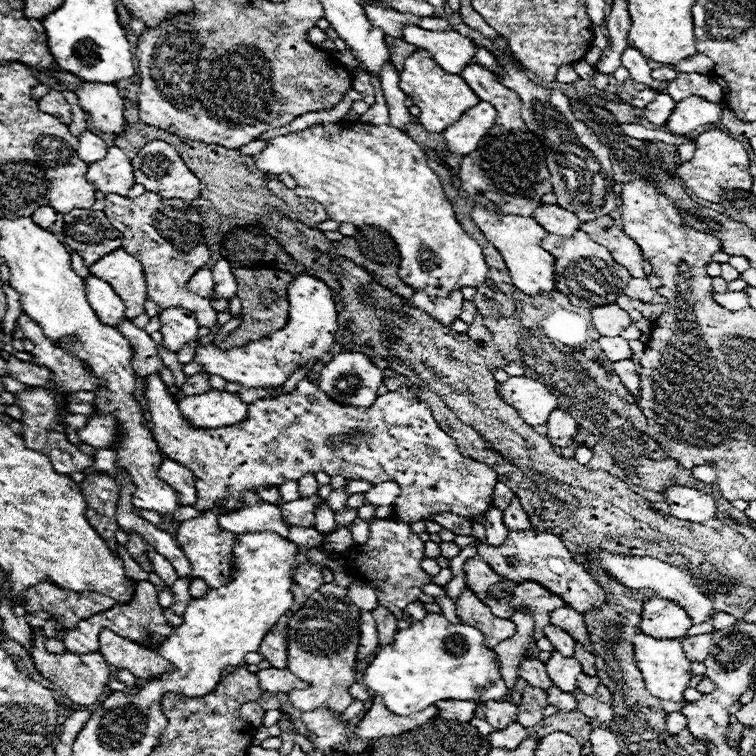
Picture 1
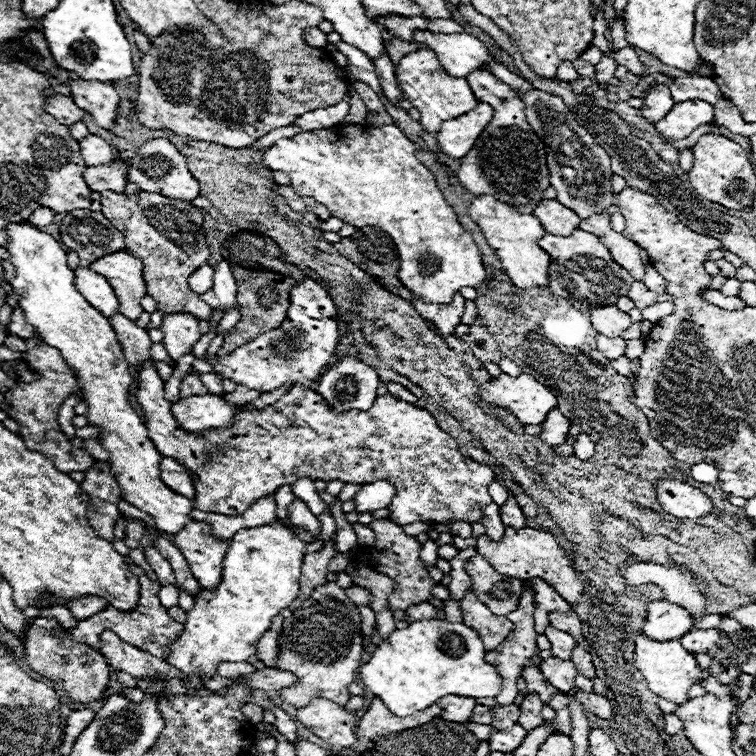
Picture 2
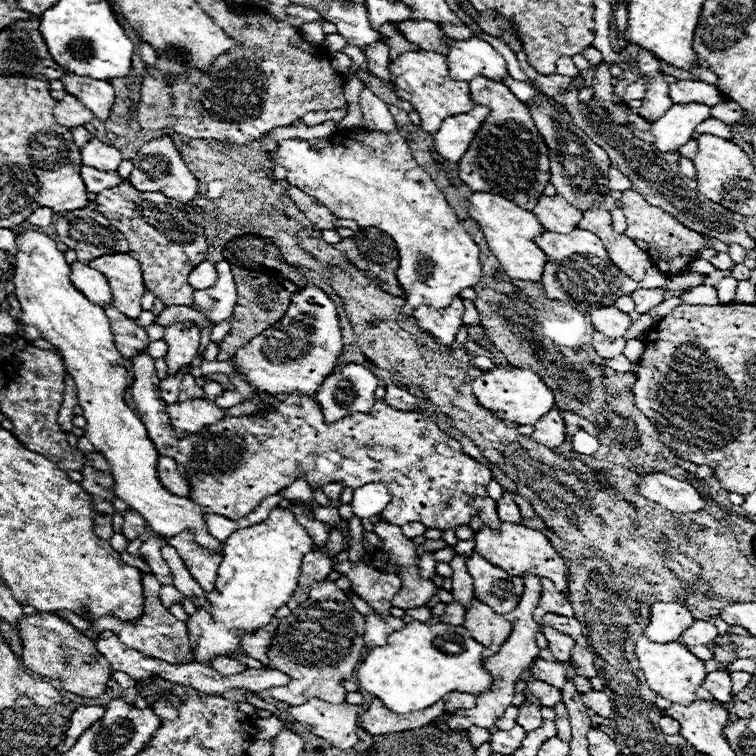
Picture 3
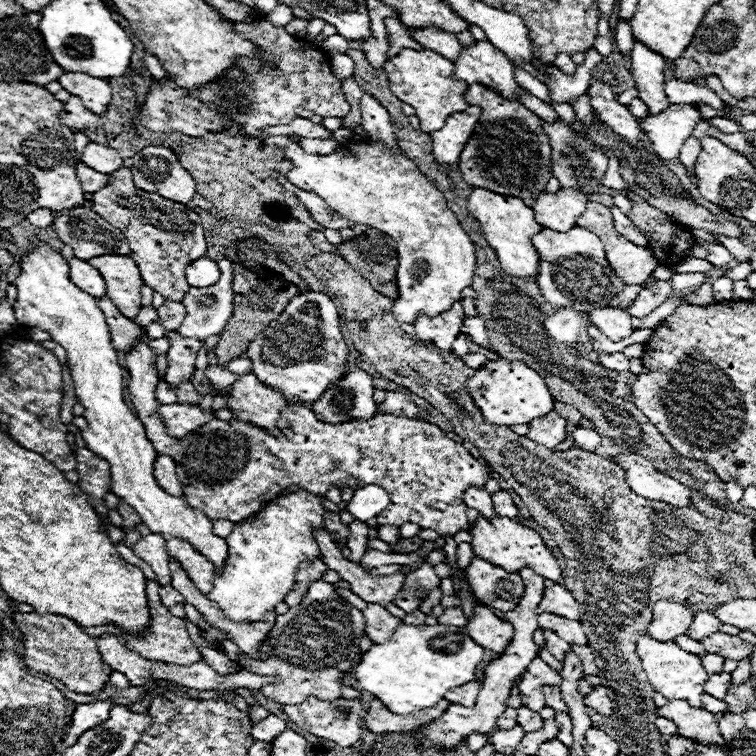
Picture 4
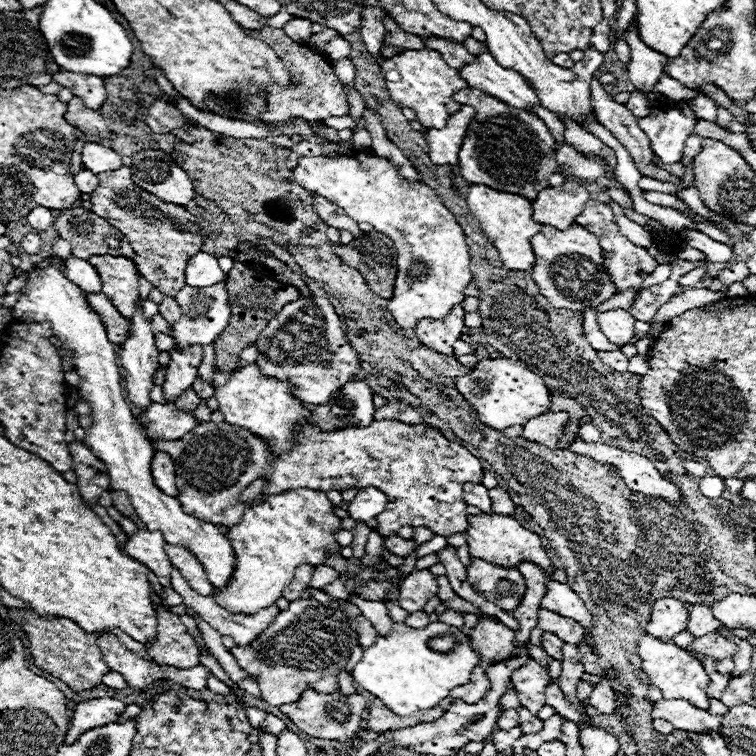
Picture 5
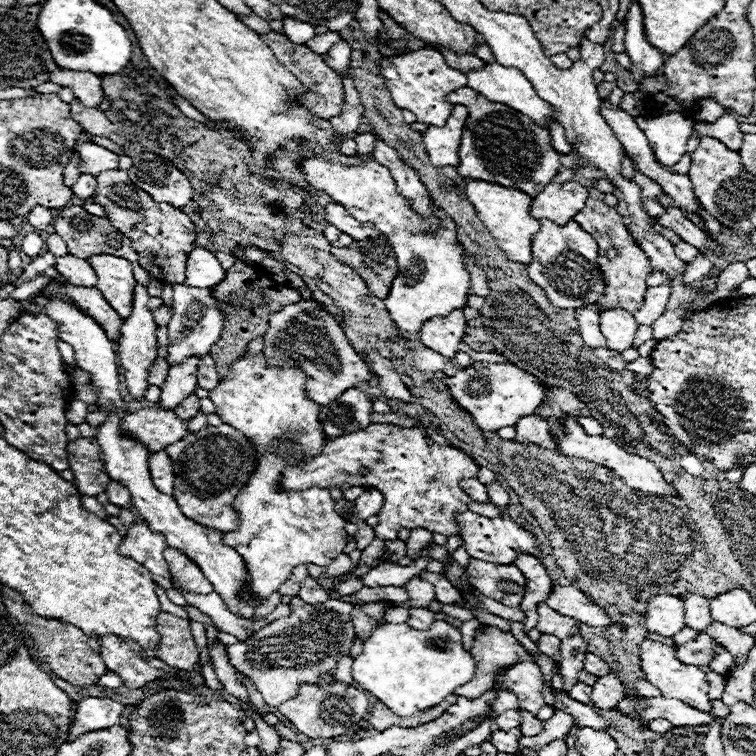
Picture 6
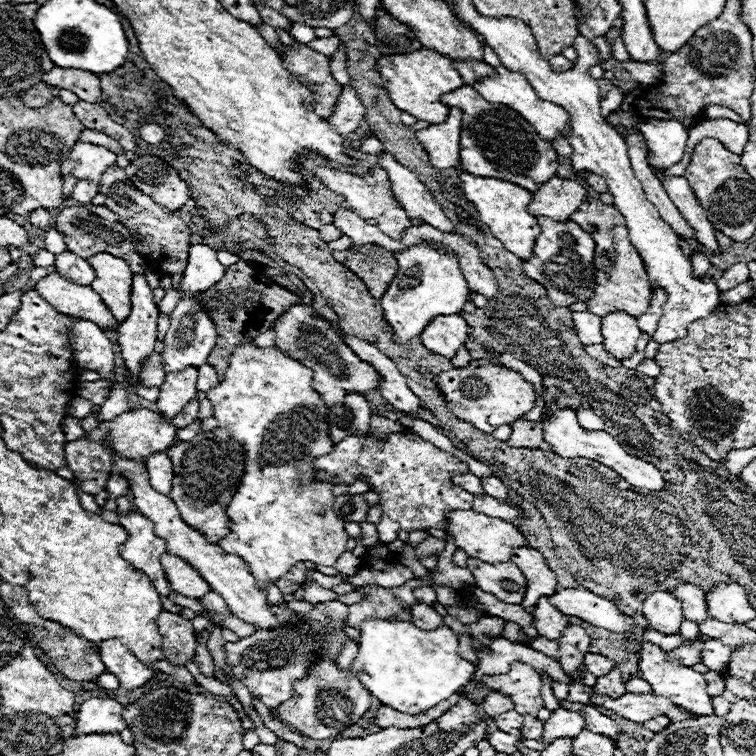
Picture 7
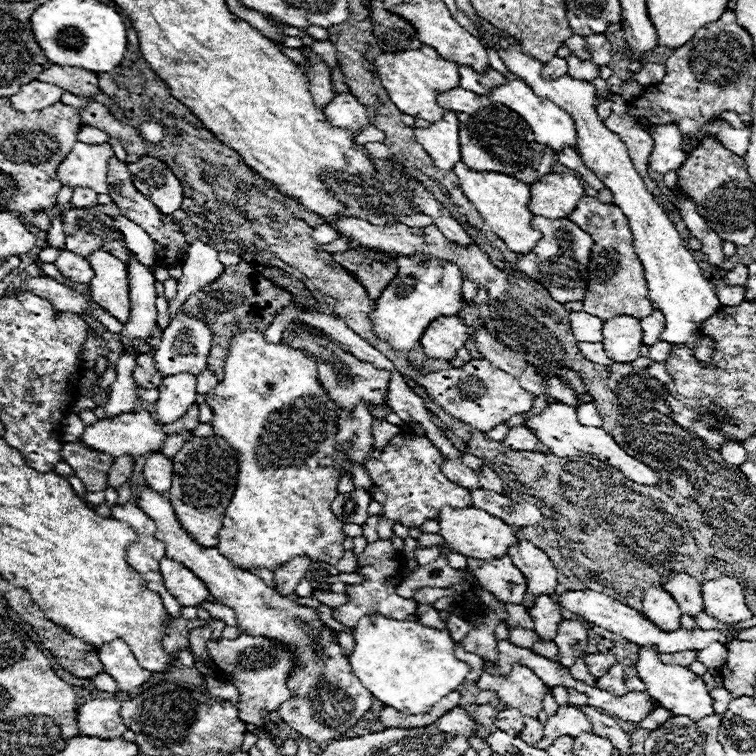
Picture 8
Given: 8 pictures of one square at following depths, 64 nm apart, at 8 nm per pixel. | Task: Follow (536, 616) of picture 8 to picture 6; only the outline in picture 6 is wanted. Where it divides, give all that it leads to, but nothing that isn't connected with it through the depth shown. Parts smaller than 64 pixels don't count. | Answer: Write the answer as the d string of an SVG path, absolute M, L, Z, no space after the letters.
M542 602L542 604L538 604L538 624L536 624L536 630L542 632L542 634L558 636L562 640L568 634L578 632L578 626L576 626L574 618L562 616L556 610L552 610L546 602Z

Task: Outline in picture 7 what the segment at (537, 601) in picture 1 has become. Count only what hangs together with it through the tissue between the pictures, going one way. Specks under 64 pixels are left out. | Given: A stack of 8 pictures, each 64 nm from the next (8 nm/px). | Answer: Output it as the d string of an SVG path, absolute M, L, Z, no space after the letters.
M564 588L550 596L550 602L568 616L578 616L584 622L618 632L618 634L630 634L634 628L634 618L622 612L614 602L608 598L602 598L586 588Z

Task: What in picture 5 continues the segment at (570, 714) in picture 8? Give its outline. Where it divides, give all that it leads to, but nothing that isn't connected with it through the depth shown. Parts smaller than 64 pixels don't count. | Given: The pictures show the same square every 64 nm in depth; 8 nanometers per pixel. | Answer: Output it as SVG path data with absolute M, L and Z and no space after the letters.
M558 714L544 720L544 730L550 730L550 740L558 740L562 736L562 722L564 722L564 718Z

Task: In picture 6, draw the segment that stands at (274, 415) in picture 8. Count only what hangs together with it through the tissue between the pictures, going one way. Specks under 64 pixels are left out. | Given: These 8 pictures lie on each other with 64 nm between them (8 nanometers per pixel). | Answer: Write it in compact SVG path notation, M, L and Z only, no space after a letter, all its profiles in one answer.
M262 352L254 356L242 354L230 366L226 378L214 390L210 390L208 398L214 402L220 420L242 432L242 436L246 436L254 444L258 456L258 464L254 466L254 472L246 482L246 488L242 488L242 492L234 498L234 510L238 512L240 524L234 532L224 534L224 544L234 548L244 558L246 568L252 576L252 588L264 600L274 590L278 590L284 580L288 580L294 566L310 562L318 566L328 566L338 554L344 552L346 546L346 520L334 512L334 500L328 488L314 486L304 492L280 488L280 478L286 466L302 464L302 460L310 460L310 456L322 452L322 446L326 444L326 434L318 418L322 406L306 396L306 374L300 372L300 368L268 366L266 356Z

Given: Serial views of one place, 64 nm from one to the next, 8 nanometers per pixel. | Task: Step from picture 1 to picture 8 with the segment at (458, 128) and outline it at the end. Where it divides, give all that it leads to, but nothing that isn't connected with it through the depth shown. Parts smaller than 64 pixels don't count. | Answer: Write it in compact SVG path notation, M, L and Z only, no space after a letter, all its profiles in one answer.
M450 110L442 116L442 120L430 124L428 128L414 128L414 138L424 146L434 166L440 170L452 170L460 160L458 116Z

